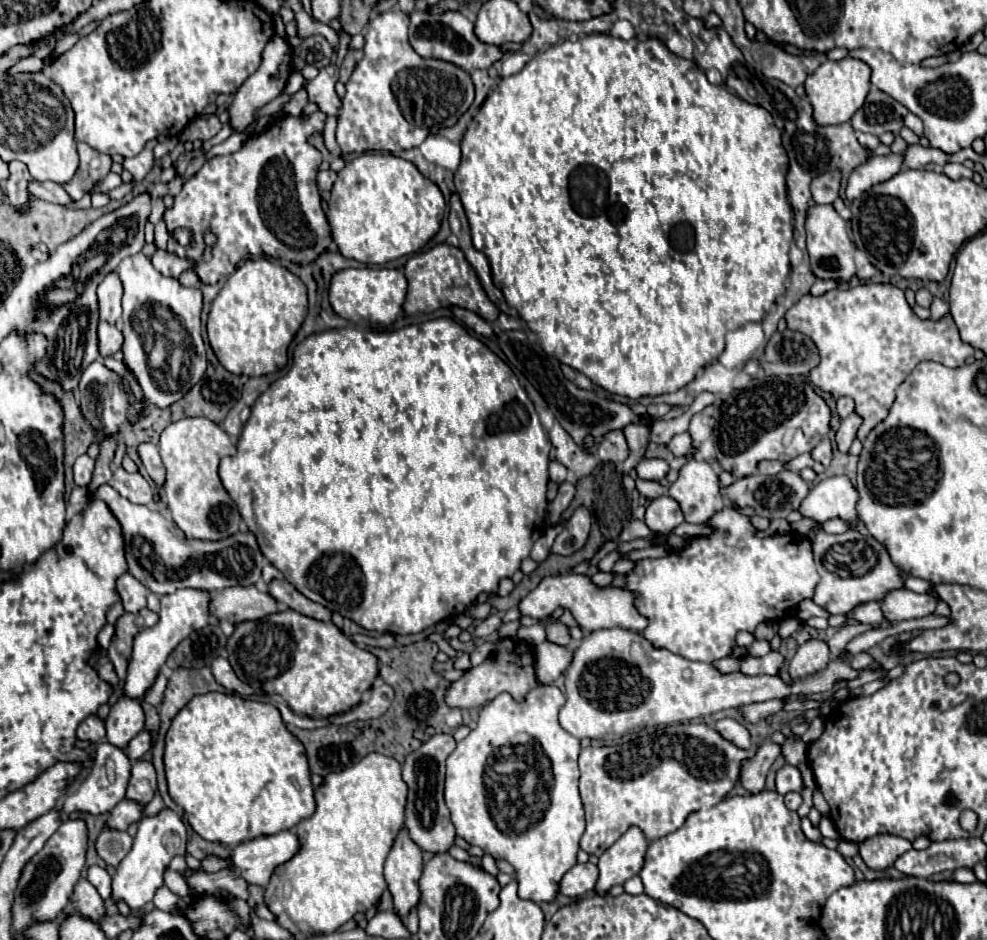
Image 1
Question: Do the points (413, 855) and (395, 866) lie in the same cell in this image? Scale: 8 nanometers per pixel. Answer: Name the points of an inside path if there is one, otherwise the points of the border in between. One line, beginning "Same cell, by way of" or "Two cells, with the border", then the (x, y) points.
Same cell, by way of (407, 863)

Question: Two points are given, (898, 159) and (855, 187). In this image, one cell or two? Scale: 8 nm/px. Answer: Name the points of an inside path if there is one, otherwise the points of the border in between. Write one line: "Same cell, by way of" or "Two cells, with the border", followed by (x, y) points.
Same cell, by way of (872, 170)

